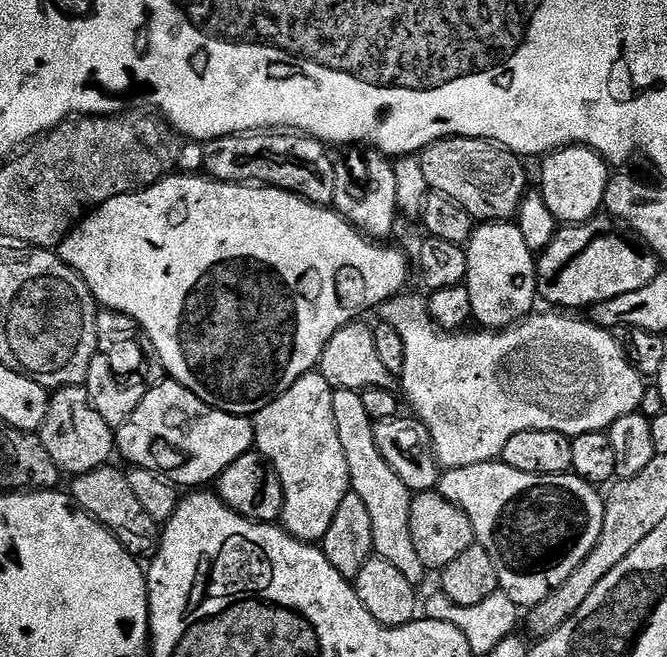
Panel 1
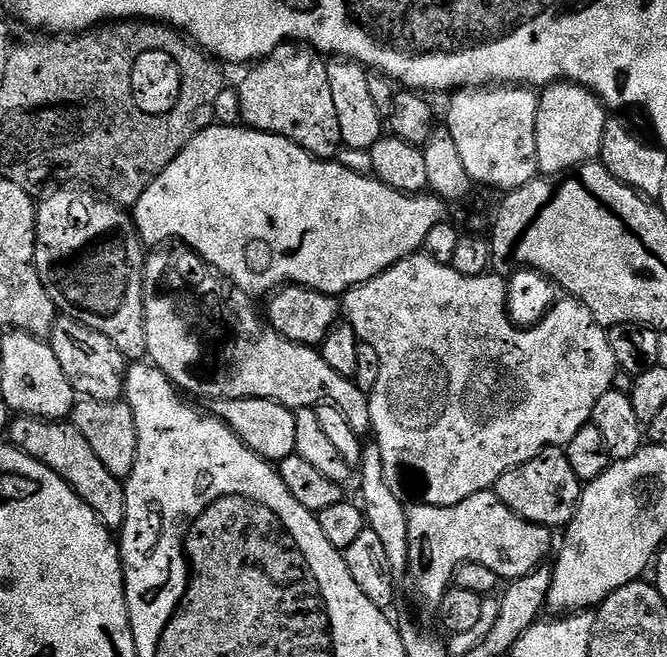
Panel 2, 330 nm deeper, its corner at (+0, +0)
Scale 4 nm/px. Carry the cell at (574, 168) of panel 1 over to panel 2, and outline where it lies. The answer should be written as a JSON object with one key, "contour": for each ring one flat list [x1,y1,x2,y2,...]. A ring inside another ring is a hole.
{"contour":[[571,82,547,85,538,96,536,166,539,175,544,178,560,178,580,164,593,163,602,150,602,134,609,118,604,101,589,88]]}

